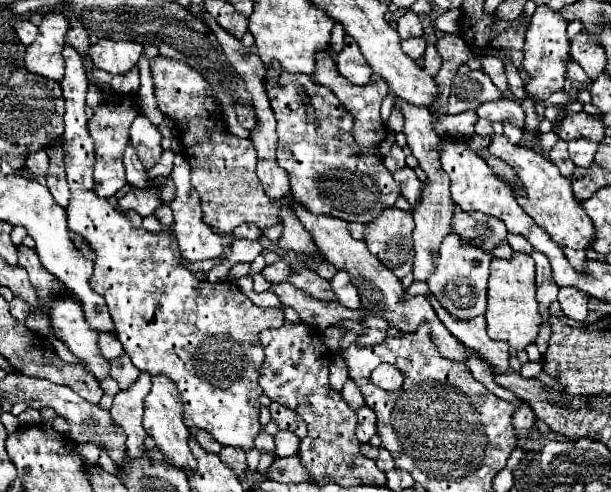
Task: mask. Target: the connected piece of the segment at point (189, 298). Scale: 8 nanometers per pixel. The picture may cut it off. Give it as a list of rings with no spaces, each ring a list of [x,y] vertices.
[[[65,47],[65,77],[61,81],[65,97],[65,133],[63,133],[63,151],[65,151],[65,171],[71,189],[71,201],[67,207],[69,229],[81,235],[95,253],[95,271],[91,277],[91,287],[105,297],[111,319],[115,323],[117,339],[125,345],[125,353],[131,357],[133,365],[151,375],[167,375],[179,389],[183,407],[185,407],[185,425],[195,429],[205,429],[221,445],[243,449],[245,453],[255,447],[255,437],[261,433],[259,423],[259,369],[263,363],[263,349],[257,341],[257,335],[269,327],[281,327],[285,323],[285,313],[281,309],[263,309],[257,307],[243,291],[229,283],[209,283],[193,277],[189,269],[181,265],[181,253],[177,241],[165,227],[159,235],[145,235],[143,229],[133,229],[127,217],[109,205],[107,199],[101,199],[95,193],[93,165],[95,165],[95,141],[87,127],[85,115],[85,95],[87,95],[87,75],[73,47]]]

